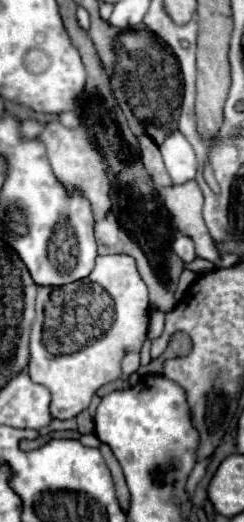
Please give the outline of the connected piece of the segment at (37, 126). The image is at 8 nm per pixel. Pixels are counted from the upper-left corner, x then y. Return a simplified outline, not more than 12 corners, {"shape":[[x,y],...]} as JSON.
{"shape":[[24,120],[22,132],[26,138],[38,136],[44,124],[38,120]]}

